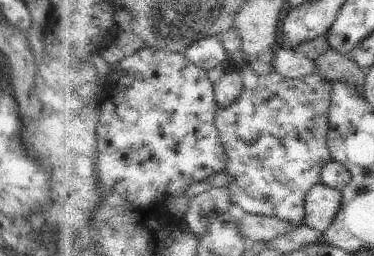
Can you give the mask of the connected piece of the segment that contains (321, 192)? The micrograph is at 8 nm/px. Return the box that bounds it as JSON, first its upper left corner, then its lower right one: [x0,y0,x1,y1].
[305,183,343,233]

